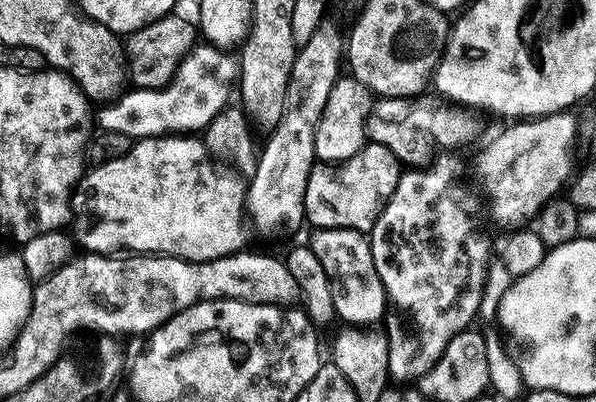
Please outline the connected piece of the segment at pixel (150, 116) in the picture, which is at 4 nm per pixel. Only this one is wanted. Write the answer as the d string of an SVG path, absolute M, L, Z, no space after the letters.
M211 45L193 47L168 86L128 89L119 99L101 106L98 111L99 130L126 133L134 141L150 139L153 135L203 132L212 124L218 112L229 106L228 86L231 83L233 86L238 79L237 60L228 55L231 54L227 50Z

